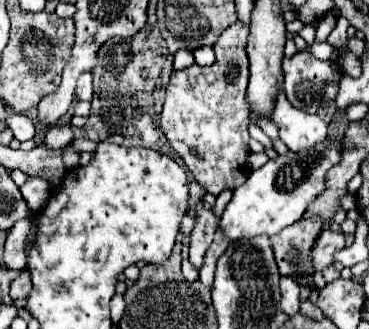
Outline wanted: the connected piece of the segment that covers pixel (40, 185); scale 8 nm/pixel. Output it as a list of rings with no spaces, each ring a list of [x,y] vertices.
[[[30,176],[22,186],[20,186],[20,192],[24,196],[24,200],[28,202],[30,210],[40,210],[48,196],[50,196],[50,184],[44,180],[44,178],[38,178],[38,176]]]

